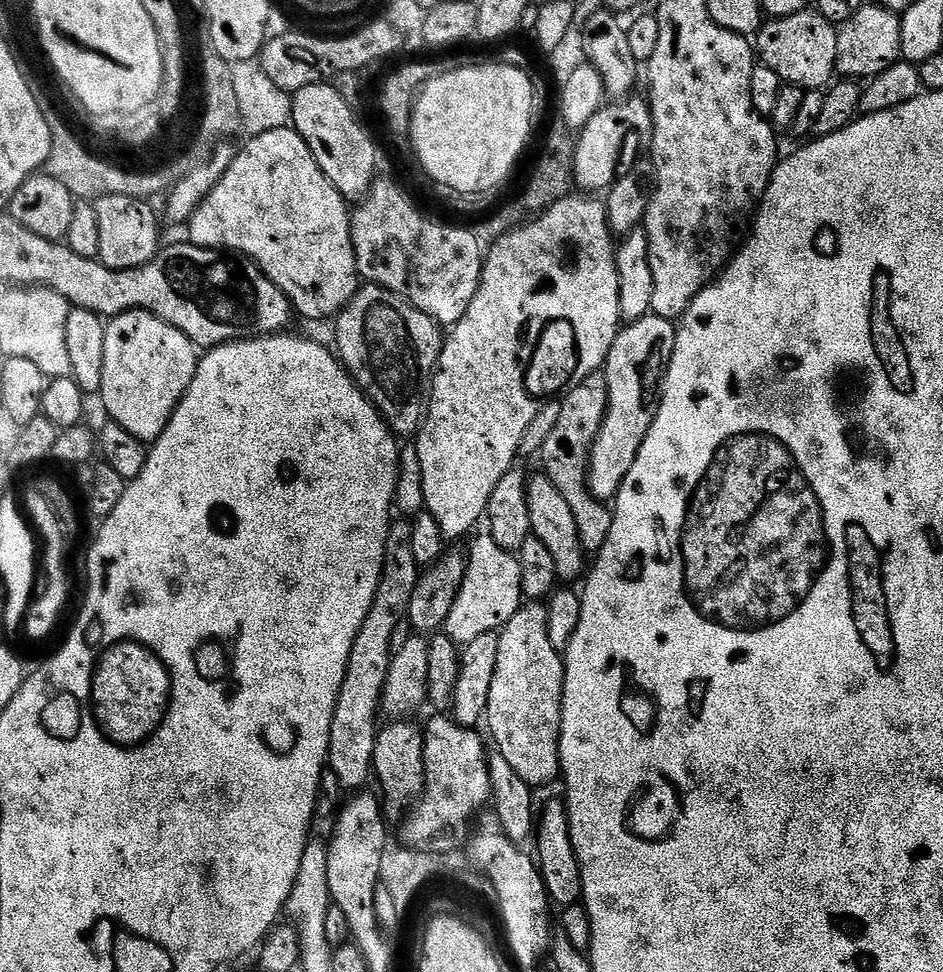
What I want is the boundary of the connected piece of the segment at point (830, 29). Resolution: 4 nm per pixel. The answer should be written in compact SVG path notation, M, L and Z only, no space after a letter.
M818 10L795 12L769 19L756 33L754 48L759 63L774 70L784 84L793 84L805 90L820 90L831 85L837 75L837 31L837 25L830 23Z

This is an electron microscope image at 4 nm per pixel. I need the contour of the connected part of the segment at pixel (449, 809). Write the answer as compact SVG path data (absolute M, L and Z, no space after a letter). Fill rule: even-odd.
M451 717L434 718L424 728L424 762L427 782L424 792L412 809L409 816L403 821L401 840L407 847L420 852L434 853L437 856L460 851L467 843L472 818L476 812L491 801L492 783L489 780L489 759L484 748L483 740L475 729L464 728Z

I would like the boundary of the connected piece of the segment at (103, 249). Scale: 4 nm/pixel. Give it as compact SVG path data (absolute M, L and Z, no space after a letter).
M110 194L94 201L98 214L98 259L114 271L141 268L155 258L162 247L158 212L151 208L147 199L122 194Z

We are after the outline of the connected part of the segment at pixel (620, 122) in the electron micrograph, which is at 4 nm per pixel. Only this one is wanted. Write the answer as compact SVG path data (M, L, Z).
M633 94L623 100L608 102L601 106L594 114L594 118L590 118L590 122L586 122L586 126L579 129L575 137L576 149L572 167L575 187L584 194L600 194L611 188L621 171L620 155L628 144L628 135L635 128L640 128L643 124L644 127L651 125L651 122L652 109L643 95Z

